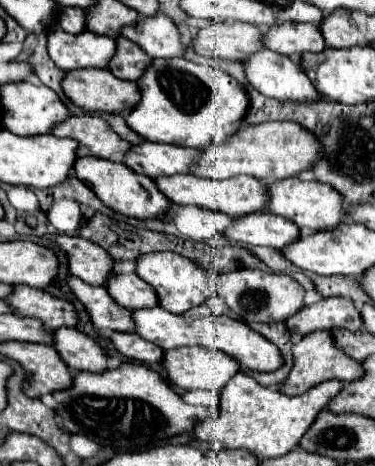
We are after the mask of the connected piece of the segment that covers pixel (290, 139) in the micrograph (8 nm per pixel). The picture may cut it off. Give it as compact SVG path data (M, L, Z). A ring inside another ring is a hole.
M269 121L259 125L243 125L239 133L233 133L223 145L207 145L199 149L199 165L191 169L191 175L229 179L235 175L251 175L261 181L277 181L297 175L311 167L311 163L321 155L321 143L317 137L307 133L301 125L293 121Z

